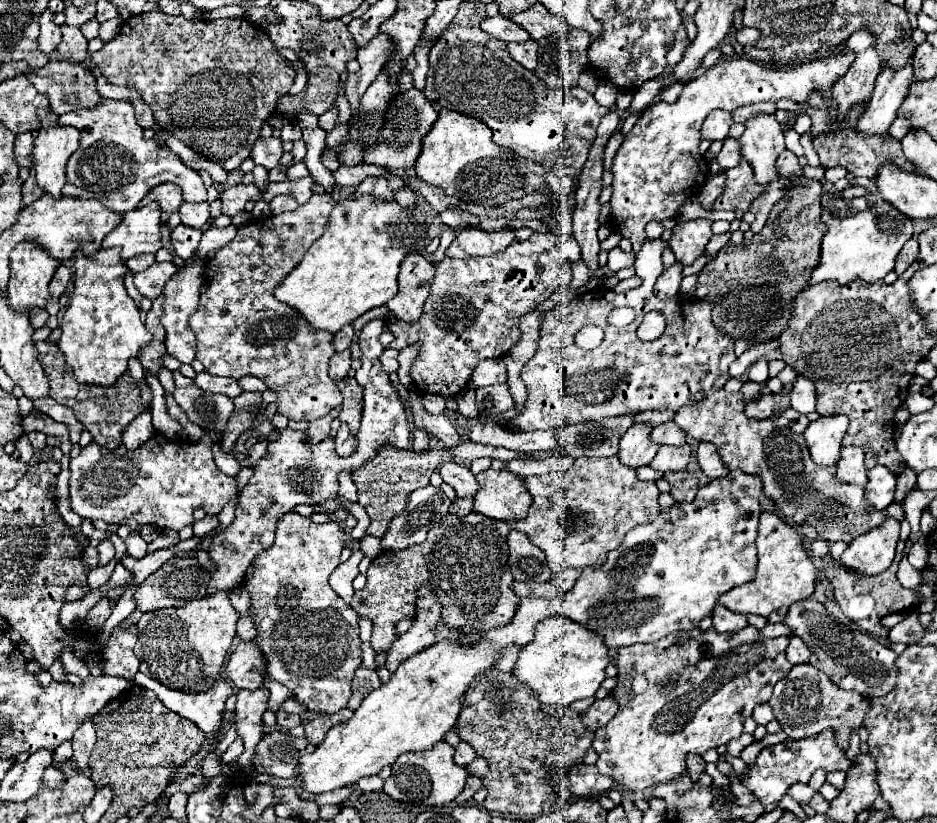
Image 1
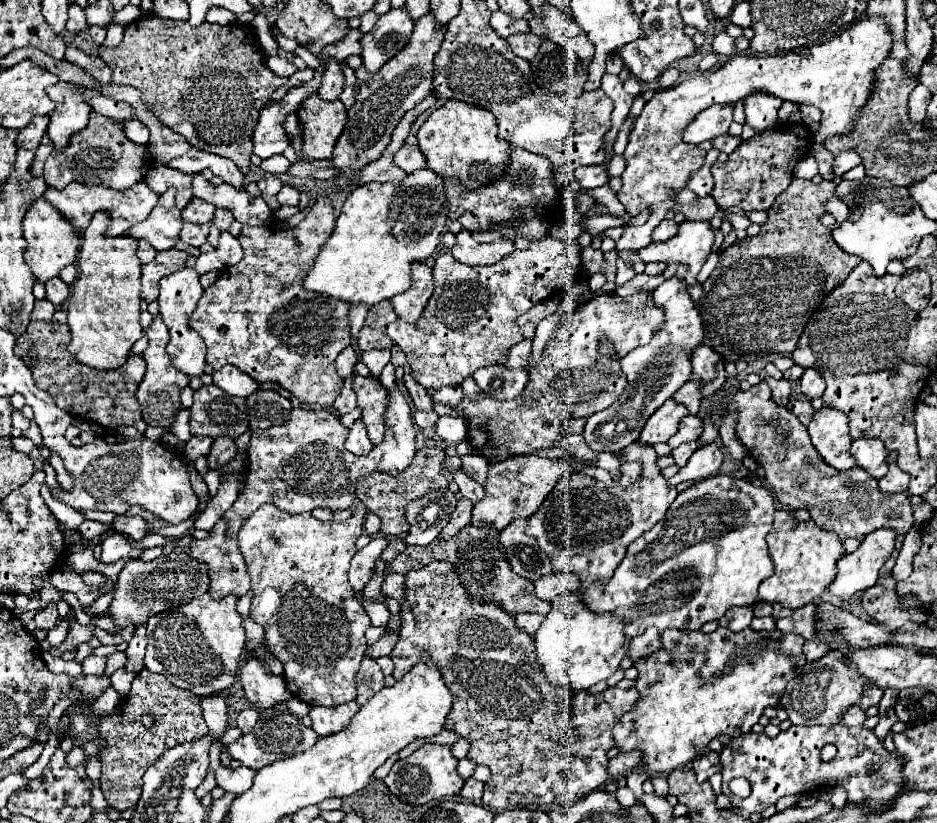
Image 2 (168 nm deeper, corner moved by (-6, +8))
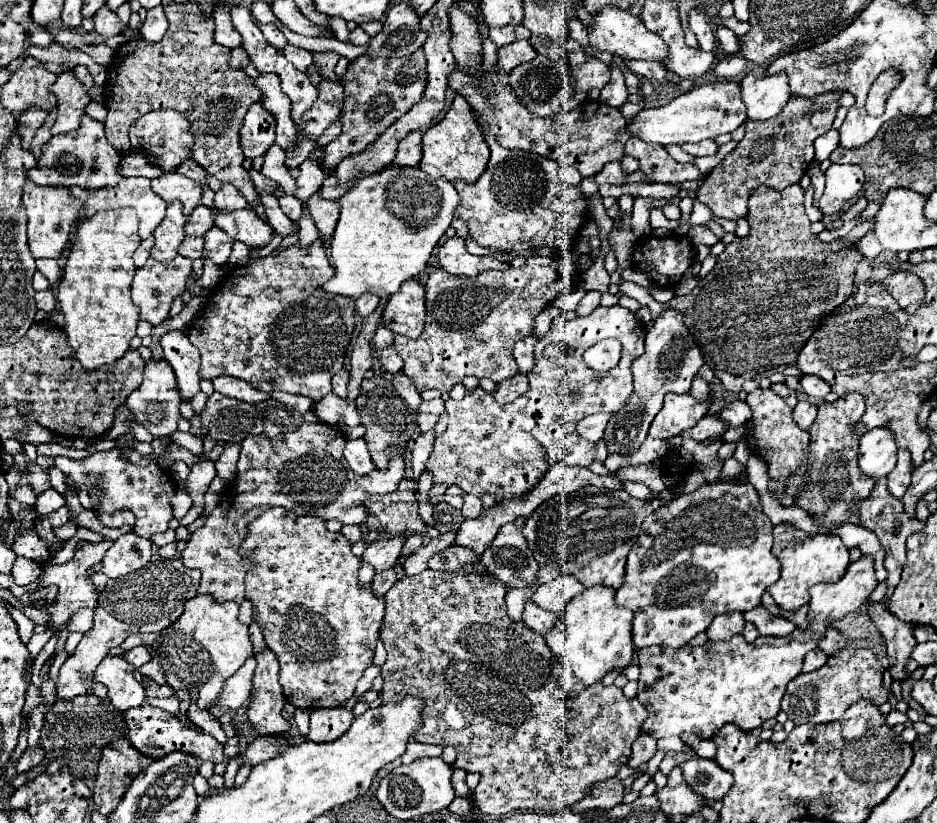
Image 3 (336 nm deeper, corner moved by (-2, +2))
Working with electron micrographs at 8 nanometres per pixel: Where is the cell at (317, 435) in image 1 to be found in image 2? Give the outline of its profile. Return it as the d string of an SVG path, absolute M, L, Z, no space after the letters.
M353 376L345 378L343 390L341 390L341 394L337 396L337 400L335 400L335 404L333 404L333 408L335 408L333 416L337 416L337 418L341 418L343 414L347 414L347 412L351 412L353 408L357 407L356 394L351 390L351 380L353 380Z

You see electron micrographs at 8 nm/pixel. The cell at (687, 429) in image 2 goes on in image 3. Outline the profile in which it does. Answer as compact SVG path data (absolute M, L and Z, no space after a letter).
M705 416L701 422L697 422L695 424L695 428L689 428L687 432L683 432L681 436L677 436L677 438L673 438L671 442L675 444L675 448L681 444L681 438L695 438L695 440L707 440L707 438L711 438L711 436L721 436L723 432L727 430L727 422L723 422L721 418L717 418L717 416Z

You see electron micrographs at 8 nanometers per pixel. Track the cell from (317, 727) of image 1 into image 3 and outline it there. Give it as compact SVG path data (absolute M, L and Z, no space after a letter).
M343 706L329 710L313 710L307 738L311 742L333 742L349 730L353 718L355 714L351 710L345 710Z

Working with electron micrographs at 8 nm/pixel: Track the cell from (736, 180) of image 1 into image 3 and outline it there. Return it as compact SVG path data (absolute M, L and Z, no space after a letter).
M843 92L821 94L821 98L789 98L787 106L777 118L745 124L745 138L717 164L705 178L703 186L697 190L699 202L709 206L713 216L725 220L739 220L747 216L749 192L765 184L775 190L783 190L791 184L799 184L807 166L813 162L813 142L817 136L831 130L837 116L839 98Z

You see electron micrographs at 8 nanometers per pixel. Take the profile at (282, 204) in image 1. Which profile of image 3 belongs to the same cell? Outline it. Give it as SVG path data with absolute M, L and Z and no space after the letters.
M283 196L283 198L279 198L279 204L281 204L281 210L293 220L293 222L297 222L301 216L303 216L303 202L301 200L297 200L295 196Z

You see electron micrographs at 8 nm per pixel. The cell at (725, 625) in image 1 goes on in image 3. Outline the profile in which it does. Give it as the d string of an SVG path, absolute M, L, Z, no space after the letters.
M727 612L717 616L705 634L709 640L731 640L735 634L743 632L743 626L745 620L741 612Z

